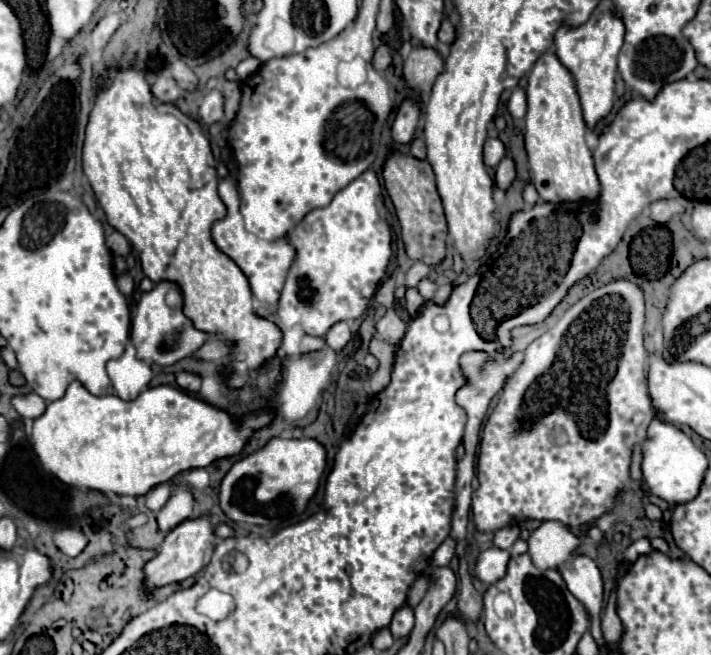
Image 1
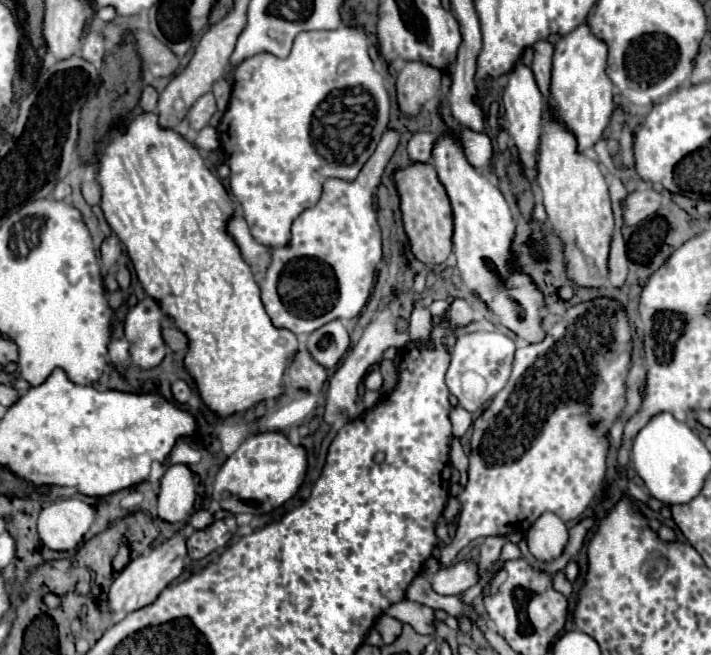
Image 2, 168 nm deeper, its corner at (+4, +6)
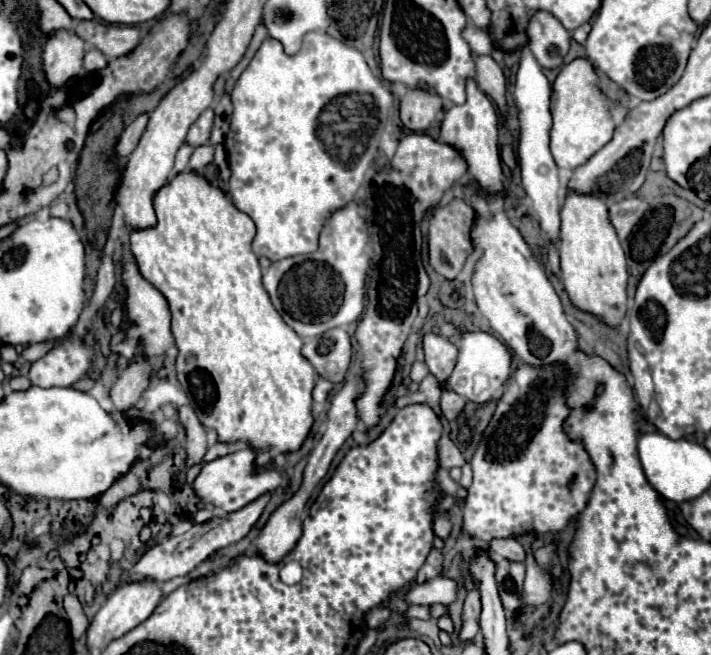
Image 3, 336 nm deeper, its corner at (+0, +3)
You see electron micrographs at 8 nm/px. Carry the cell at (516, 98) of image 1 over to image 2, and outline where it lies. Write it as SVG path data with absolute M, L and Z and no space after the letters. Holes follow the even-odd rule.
M518 62L514 70L508 74L510 82L504 90L504 110L506 110L506 120L508 120L508 133L512 134L514 144L518 151L519 158L524 162L524 172L528 178L536 176L534 164L536 164L536 154L538 154L538 142L540 142L540 132L542 132L542 110L544 110L544 98L536 86L534 74L528 66Z

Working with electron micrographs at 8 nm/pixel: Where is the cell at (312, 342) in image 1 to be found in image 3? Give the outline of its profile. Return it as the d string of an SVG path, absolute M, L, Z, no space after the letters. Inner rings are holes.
M318 379L316 387L314 387L314 401L316 403L328 401L328 397L332 395L332 391L334 391L334 385L328 379Z

